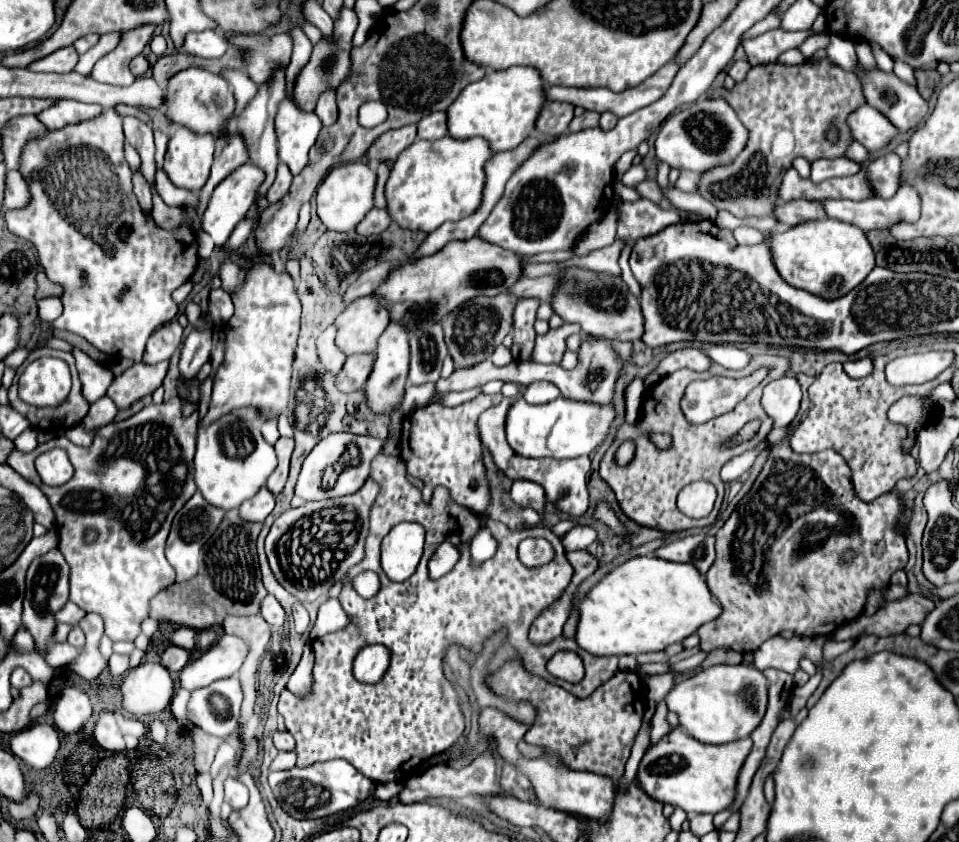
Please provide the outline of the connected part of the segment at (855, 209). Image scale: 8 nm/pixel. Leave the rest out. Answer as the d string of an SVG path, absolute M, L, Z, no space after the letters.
M902 183L898 193L892 199L880 199L880 197L872 197L872 199L864 199L864 201L834 201L834 199L826 199L822 201L824 209L828 213L828 217L836 217L844 223L852 223L862 227L864 231L872 231L872 229L890 229L892 225L900 223L900 221L916 221L920 217L920 193L910 185L910 183Z

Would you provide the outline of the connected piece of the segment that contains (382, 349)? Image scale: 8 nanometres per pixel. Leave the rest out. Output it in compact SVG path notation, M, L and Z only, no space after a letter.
M390 321L388 329L382 333L382 337L378 341L374 369L372 369L370 379L366 383L368 405L374 413L388 413L390 415L400 405L402 395L404 395L404 387L406 387L406 377L408 377L408 359L410 359L408 331L398 321Z

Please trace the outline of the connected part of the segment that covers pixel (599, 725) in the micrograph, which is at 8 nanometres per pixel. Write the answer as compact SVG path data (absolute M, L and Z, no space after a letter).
M518 663L504 665L490 677L490 687L508 699L530 701L538 715L534 725L524 735L531 745L542 745L550 755L562 757L564 765L574 771L592 771L610 775L616 783L624 773L634 739L642 727L644 715L644 685L636 673L616 673L610 681L600 685L590 697L578 699L558 685L546 683L542 677L530 675Z

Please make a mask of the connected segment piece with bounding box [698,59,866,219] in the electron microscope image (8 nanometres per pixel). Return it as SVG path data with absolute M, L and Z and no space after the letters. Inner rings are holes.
M810 59L794 67L780 63L752 67L746 79L742 83L736 83L732 91L720 89L714 93L714 97L720 95L726 97L726 101L734 107L740 121L748 125L750 139L746 143L746 149L732 165L716 167L702 175L698 193L708 199L716 209L730 211L740 219L772 215L772 207L776 207L780 199L780 181L784 173L792 167L794 157L806 157L810 163L822 157L842 157L852 143L846 121L848 113L866 103L860 89L860 79L854 73L836 67L828 59ZM830 123L836 123L840 129L840 141L834 145L828 143L824 137L824 131ZM780 131L790 131L796 139L794 151L786 157L772 155L772 143Z

